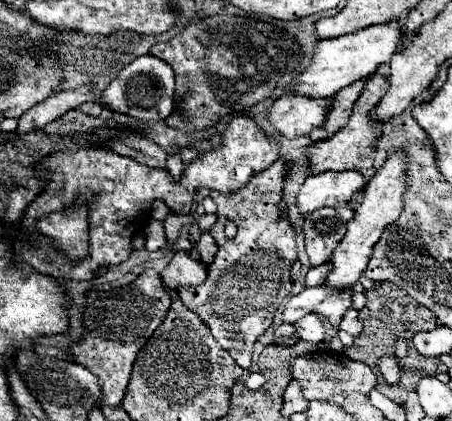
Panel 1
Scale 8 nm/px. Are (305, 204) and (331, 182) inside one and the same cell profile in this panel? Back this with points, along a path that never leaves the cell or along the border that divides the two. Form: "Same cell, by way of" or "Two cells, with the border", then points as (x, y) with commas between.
Same cell, by way of (318, 191)

